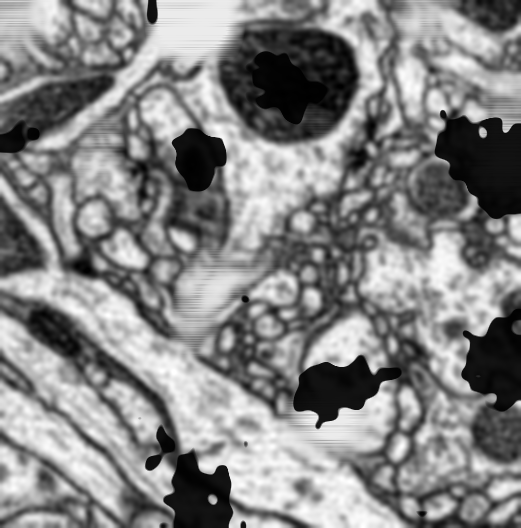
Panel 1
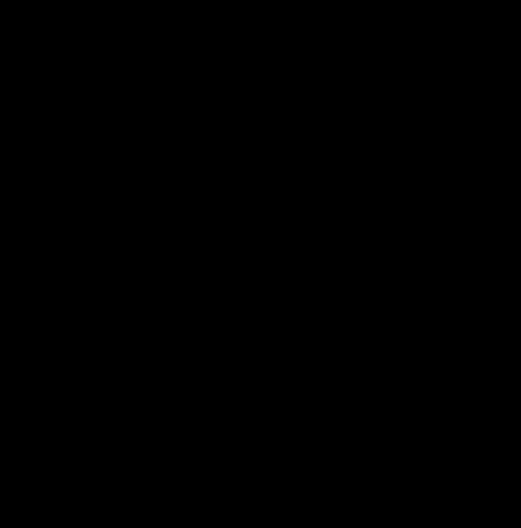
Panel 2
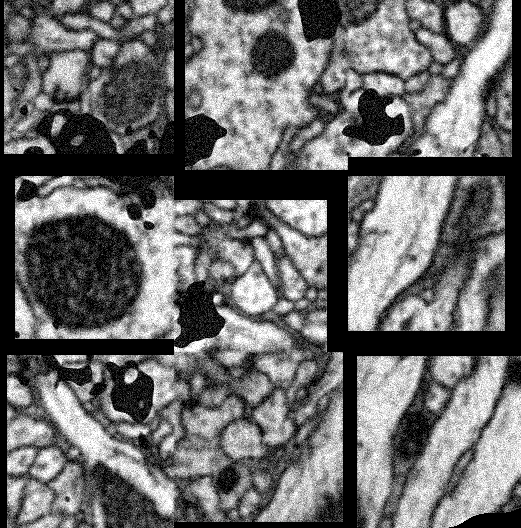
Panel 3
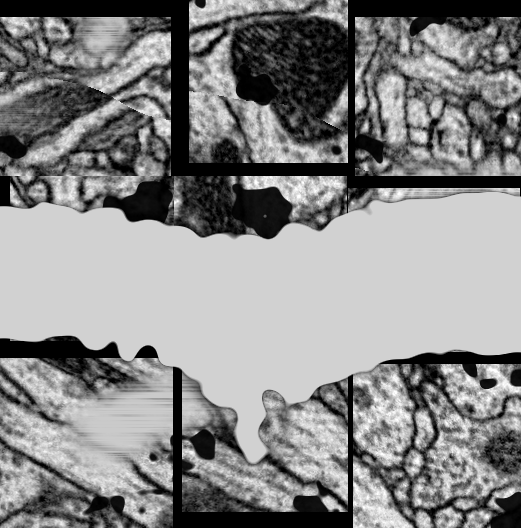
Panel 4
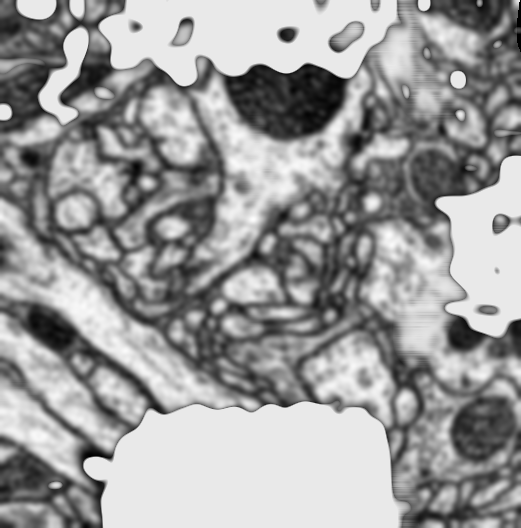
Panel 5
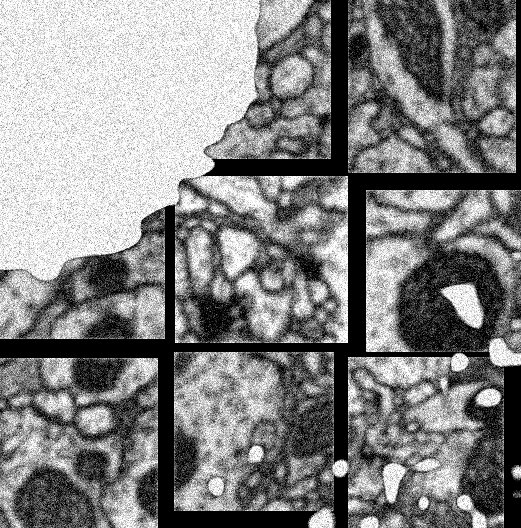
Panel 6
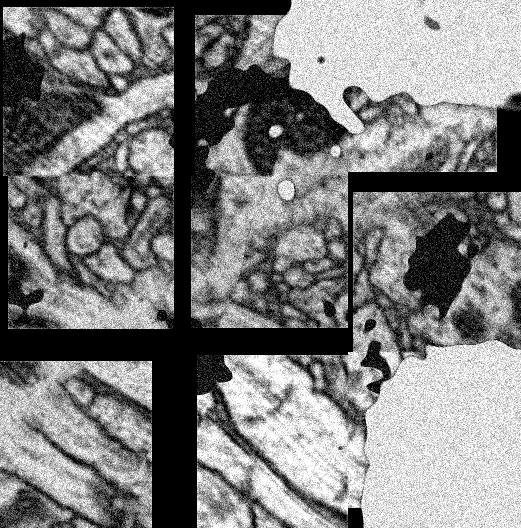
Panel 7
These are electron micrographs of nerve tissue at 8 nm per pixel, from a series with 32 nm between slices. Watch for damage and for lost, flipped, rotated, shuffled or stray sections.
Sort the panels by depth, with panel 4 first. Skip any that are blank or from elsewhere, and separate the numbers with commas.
4, 1, 7, 5, 3, 6

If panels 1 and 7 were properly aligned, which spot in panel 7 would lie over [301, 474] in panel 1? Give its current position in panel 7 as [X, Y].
[344, 465]

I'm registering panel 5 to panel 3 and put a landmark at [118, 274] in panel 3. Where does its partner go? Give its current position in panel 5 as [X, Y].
[279, 114]

